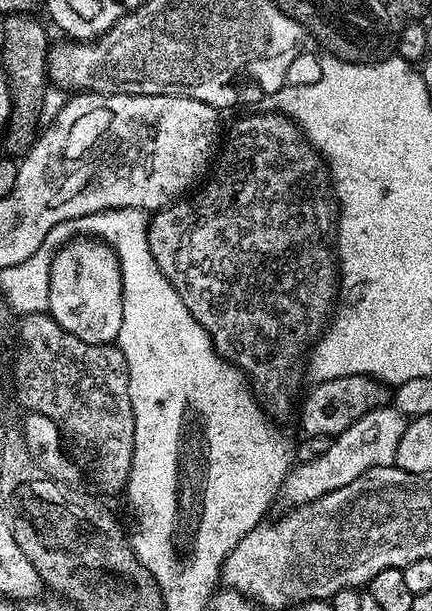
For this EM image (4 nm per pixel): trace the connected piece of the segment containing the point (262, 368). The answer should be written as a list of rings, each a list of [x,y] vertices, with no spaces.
[[[277,111],[269,112],[250,113],[231,127],[230,138],[227,141],[225,138],[217,154],[216,164],[209,174],[210,182],[195,197],[190,195],[185,199],[179,199],[173,205],[157,210],[149,218],[148,247],[152,251],[152,259],[156,259],[162,274],[169,279],[180,299],[184,299],[188,311],[204,327],[204,331],[208,331],[218,354],[233,365],[237,365],[246,374],[267,414],[277,419],[277,417],[288,416],[293,407],[295,410],[296,402],[300,397],[298,388],[302,385],[302,377],[304,381],[304,362],[314,346],[318,344],[318,338],[326,332],[332,310],[340,297],[340,266],[336,256],[339,208],[330,179],[330,170],[322,160],[321,153],[311,145],[302,128],[298,126],[298,122]]]

